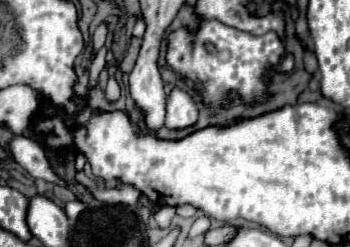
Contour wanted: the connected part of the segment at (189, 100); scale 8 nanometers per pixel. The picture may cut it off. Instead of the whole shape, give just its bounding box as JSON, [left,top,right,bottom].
[165,87,197,129]

